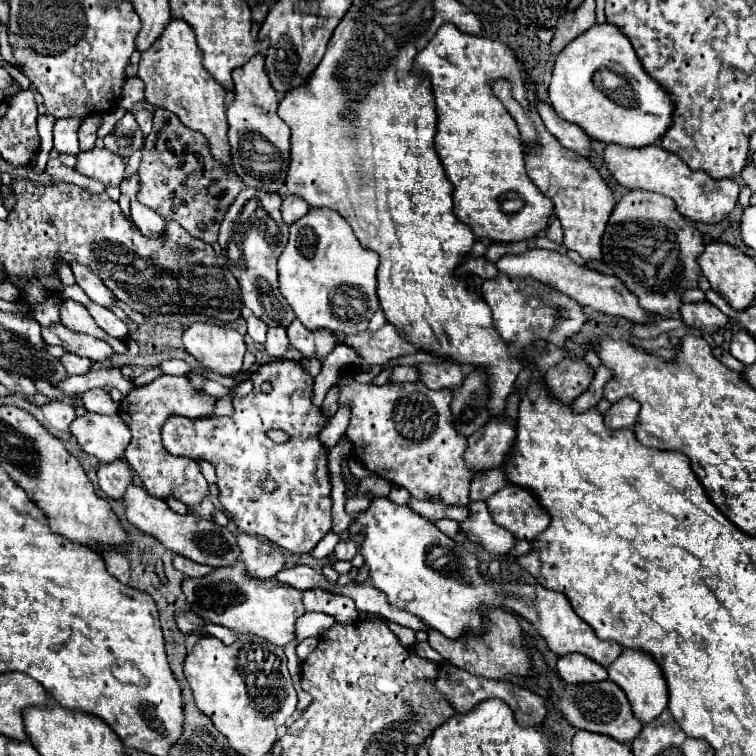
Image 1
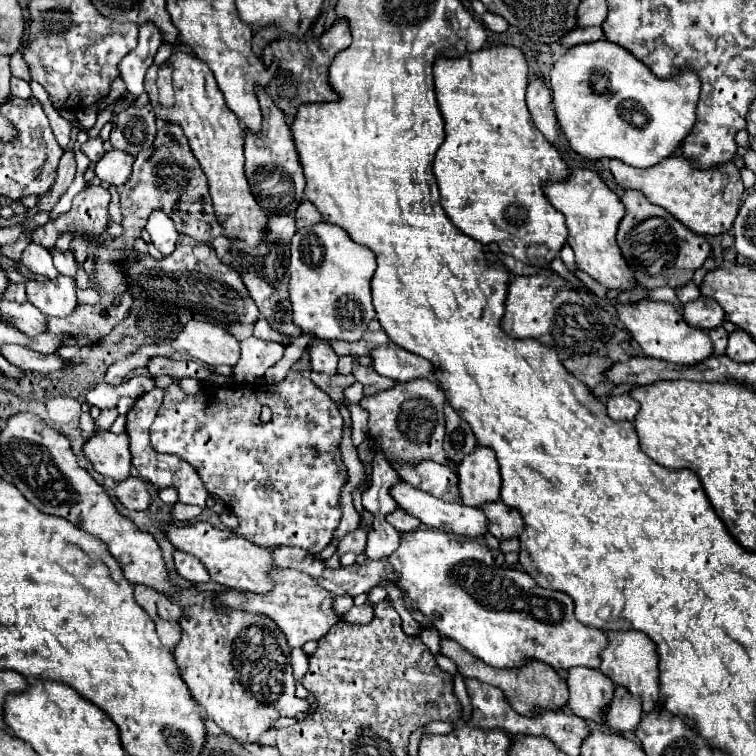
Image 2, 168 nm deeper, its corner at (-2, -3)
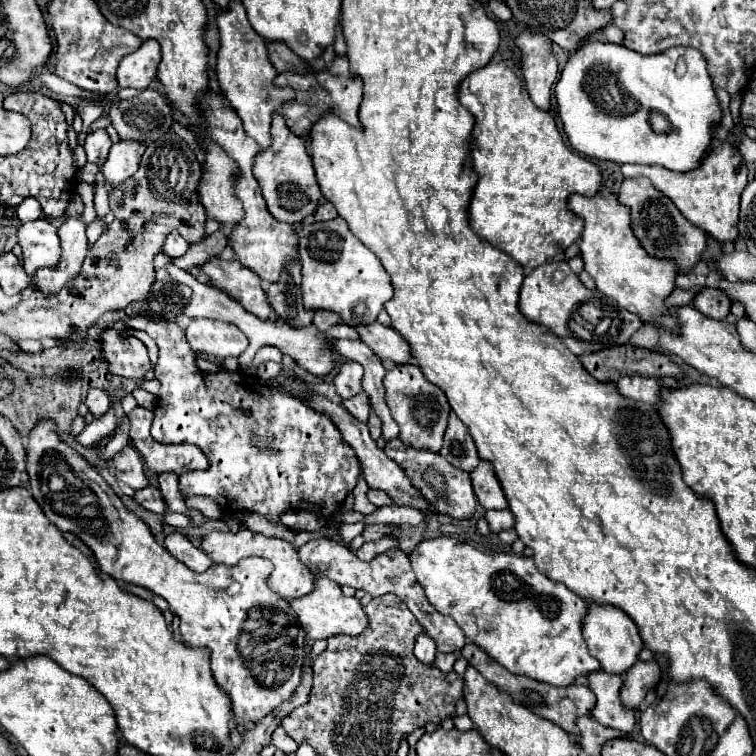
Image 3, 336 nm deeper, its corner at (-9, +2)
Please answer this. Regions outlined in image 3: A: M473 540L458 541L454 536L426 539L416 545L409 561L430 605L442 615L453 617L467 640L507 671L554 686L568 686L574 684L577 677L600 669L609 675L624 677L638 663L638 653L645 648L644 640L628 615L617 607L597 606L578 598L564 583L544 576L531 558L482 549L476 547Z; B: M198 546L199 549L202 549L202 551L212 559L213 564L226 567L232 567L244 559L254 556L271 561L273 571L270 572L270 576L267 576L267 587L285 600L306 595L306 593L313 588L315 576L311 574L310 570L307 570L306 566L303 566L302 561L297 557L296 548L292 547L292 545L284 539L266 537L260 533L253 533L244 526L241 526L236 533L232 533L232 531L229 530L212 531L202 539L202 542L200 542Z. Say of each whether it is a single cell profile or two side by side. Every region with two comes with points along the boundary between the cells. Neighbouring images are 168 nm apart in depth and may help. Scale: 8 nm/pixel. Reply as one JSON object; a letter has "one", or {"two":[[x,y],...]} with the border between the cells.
{"A":{"two":[[587,602],[586,614],[582,621],[582,635],[589,652],[600,663],[600,668]]},"B":"one"}

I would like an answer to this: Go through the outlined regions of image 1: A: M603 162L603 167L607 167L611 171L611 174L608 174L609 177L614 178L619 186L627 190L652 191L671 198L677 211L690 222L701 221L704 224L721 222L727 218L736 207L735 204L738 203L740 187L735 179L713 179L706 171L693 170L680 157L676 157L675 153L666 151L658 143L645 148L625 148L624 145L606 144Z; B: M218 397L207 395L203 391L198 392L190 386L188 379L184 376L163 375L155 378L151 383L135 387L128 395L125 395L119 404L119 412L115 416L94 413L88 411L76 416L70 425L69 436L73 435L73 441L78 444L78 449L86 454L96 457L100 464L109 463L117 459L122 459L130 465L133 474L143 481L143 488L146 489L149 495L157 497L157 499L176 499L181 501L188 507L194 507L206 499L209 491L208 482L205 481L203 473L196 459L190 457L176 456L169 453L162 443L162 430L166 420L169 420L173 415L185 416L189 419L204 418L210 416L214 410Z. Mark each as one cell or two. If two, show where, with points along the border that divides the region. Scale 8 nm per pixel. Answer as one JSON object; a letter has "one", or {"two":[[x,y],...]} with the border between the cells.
{"A":"one","B":{"two":[[118,413],[118,416],[129,429],[131,435],[123,451],[123,456]]}}

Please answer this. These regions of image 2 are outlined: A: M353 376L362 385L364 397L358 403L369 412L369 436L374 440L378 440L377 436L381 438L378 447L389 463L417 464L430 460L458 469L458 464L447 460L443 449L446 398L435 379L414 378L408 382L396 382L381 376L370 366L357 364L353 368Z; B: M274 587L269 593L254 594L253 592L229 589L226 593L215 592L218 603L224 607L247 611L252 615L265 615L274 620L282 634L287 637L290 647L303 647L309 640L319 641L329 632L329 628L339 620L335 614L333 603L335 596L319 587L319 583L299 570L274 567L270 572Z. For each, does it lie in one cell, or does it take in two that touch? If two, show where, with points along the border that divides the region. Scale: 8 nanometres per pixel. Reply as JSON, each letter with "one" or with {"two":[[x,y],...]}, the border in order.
{"A":{"two":[[396,382],[391,387],[364,397]]},"B":"one"}

